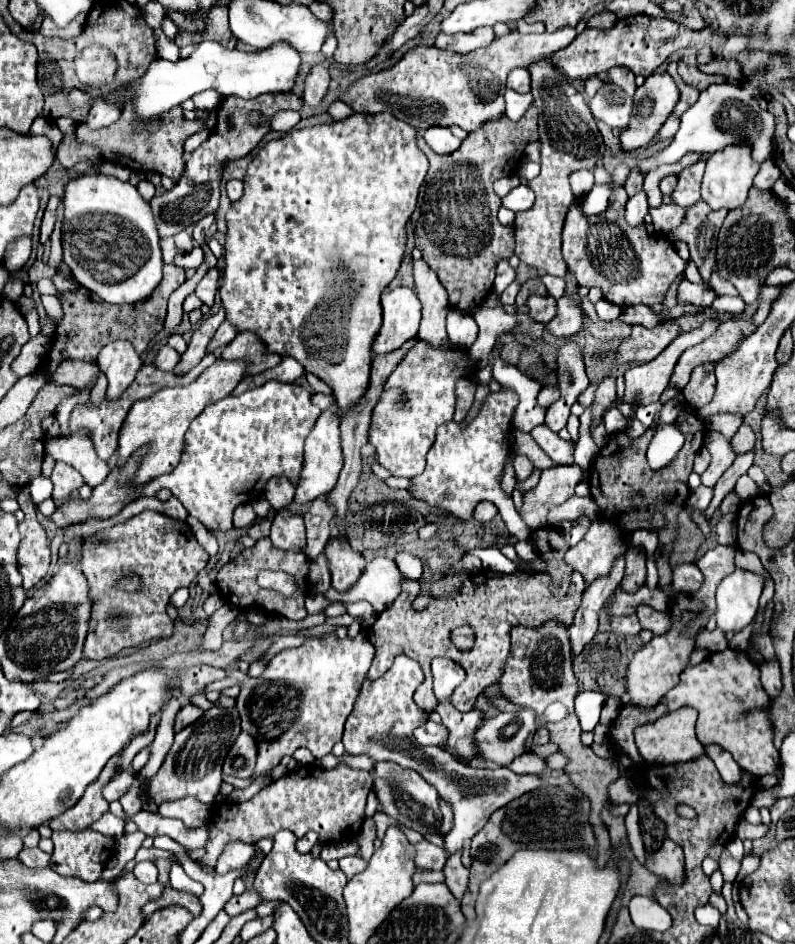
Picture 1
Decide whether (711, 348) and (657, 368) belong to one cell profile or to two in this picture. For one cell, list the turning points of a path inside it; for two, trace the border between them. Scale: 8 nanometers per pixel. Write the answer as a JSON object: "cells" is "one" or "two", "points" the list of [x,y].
{"cells":"two","points":[[670,385],[671,376],[673,376],[675,366],[683,352],[712,336],[723,320]]}

